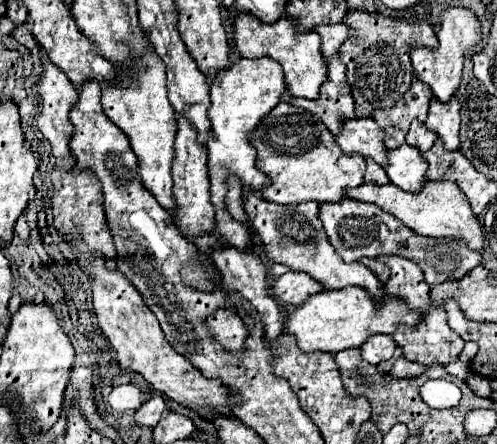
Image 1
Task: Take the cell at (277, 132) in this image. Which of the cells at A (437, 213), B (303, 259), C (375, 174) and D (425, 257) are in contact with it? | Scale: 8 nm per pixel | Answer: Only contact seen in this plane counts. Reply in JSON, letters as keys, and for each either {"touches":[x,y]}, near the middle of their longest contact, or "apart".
{"A":{"touches":[352,187]},"B":{"touches":[286,203]},"C":{"touches":[365,169]},"D":{"touches":[332,201]}}

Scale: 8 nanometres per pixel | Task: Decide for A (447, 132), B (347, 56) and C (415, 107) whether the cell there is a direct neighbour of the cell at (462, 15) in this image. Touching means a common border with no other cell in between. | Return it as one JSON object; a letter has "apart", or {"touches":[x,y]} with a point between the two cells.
{"A":{"touches":[443,101]},"B":{"touches":[422,46]},"C":{"touches":[426,84]}}

